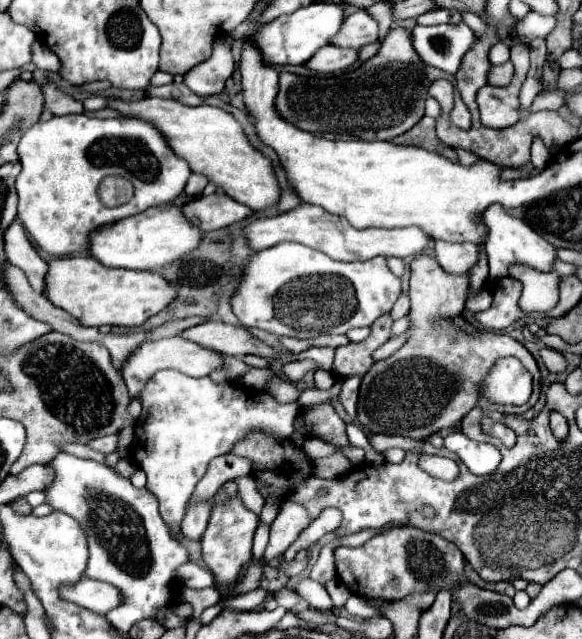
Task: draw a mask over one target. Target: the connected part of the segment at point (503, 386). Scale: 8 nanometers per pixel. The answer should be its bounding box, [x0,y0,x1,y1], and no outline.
[479,358,531,404]

